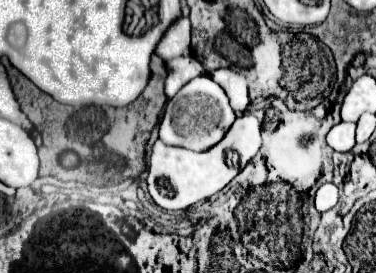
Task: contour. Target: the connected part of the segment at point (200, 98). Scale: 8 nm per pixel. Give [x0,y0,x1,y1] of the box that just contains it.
[160,74,234,150]

